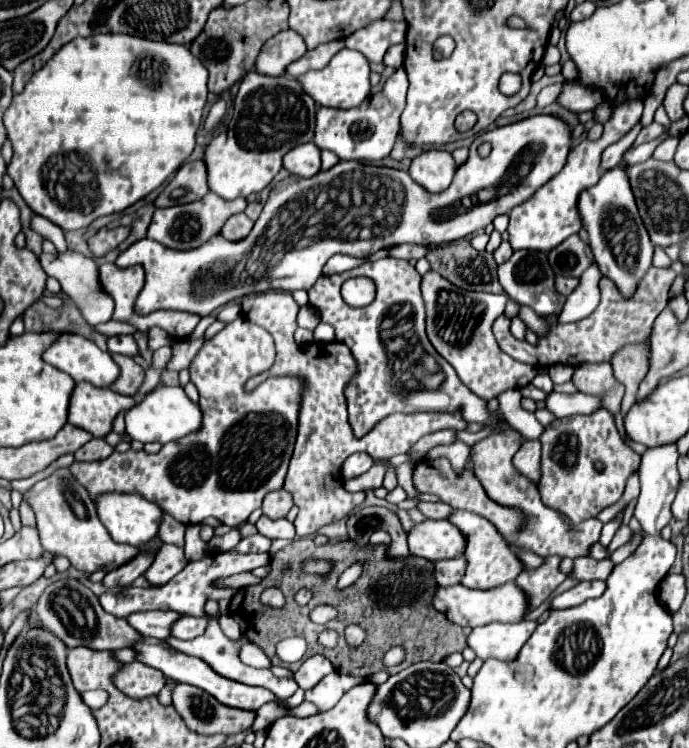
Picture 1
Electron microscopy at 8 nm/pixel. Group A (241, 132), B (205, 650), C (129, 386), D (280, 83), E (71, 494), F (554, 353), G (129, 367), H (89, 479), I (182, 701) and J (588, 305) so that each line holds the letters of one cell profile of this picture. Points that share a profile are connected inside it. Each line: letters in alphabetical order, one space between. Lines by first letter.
A D
B
C G
E
F
H
I
J

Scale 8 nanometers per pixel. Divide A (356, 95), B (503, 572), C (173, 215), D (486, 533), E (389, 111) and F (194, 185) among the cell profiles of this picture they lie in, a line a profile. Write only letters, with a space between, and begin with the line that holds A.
A
B D
C
E
F

